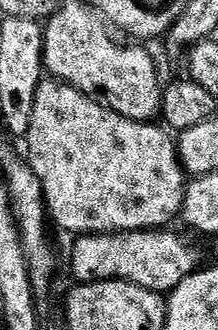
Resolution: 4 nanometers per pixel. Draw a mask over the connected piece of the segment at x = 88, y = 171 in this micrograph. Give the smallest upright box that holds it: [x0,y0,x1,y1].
[27,80,187,236]

